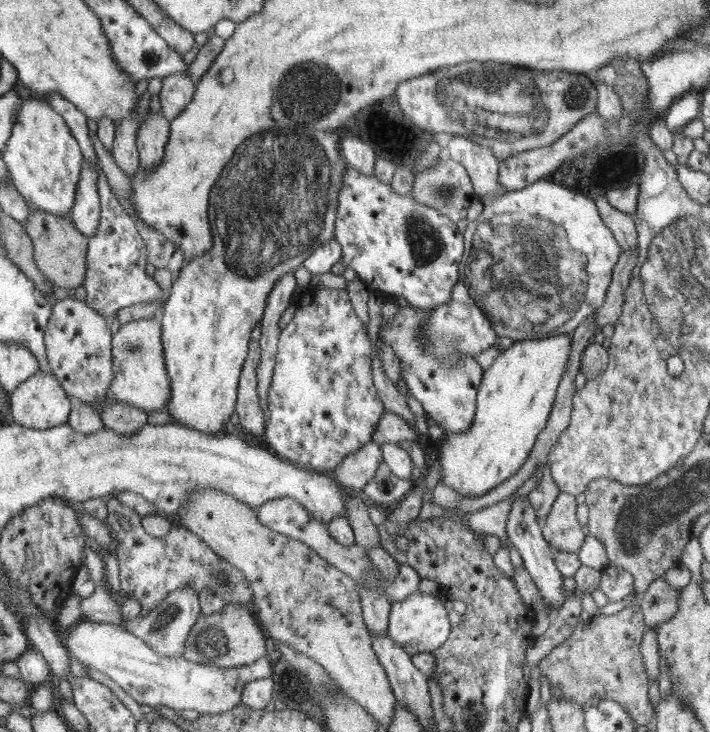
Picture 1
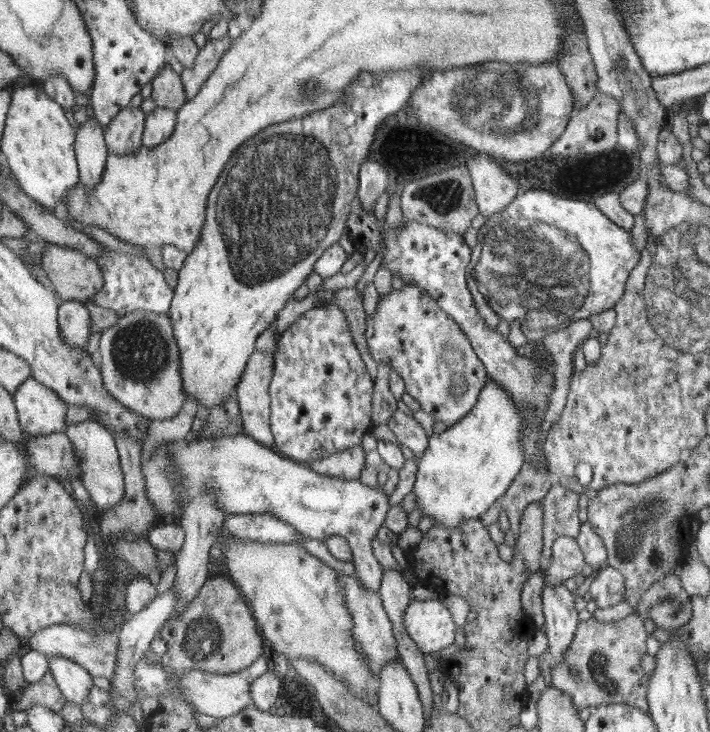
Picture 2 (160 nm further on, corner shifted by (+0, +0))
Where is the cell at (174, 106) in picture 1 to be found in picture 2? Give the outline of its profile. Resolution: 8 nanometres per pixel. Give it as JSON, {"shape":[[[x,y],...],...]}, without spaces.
{"shape":[[[166,64],[158,76],[152,80],[152,100],[158,107],[166,107],[177,111],[186,104],[184,97],[183,82],[180,82],[180,76],[170,70]]]}

